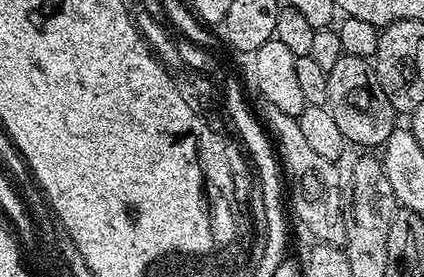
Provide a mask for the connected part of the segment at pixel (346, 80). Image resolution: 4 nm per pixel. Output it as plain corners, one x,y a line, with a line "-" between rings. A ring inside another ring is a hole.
337,55
337,60
330,64
328,68
328,102
327,110
334,114
334,123
338,125
338,130
342,130
345,141
349,145
361,144
361,149
376,150
383,146
390,138
390,134
398,127
398,113
396,107
386,98
386,90
376,77
376,69
368,60
363,60
357,56

